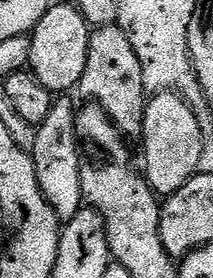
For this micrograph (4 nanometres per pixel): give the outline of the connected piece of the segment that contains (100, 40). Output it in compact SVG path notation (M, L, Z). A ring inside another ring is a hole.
M117 23L92 28L91 33L90 50L86 54L86 70L80 79L78 92L85 96L83 98L85 101L104 108L114 122L114 126L120 129L125 137L139 137L144 131L146 93L138 54L134 54L134 46L130 46L130 38L126 38L126 34Z

